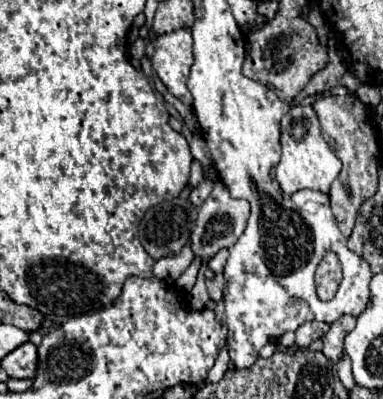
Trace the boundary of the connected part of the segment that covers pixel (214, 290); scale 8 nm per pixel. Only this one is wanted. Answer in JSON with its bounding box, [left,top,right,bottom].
[206,275,224,301]

